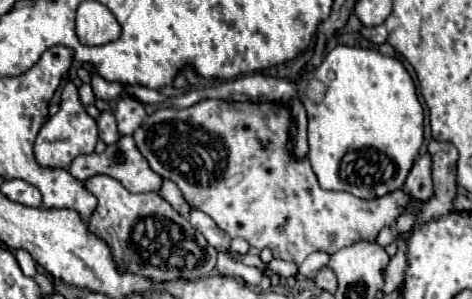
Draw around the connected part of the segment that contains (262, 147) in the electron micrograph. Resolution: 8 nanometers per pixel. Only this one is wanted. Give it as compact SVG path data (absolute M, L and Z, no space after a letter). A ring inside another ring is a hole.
M205 98L189 108L159 108L135 130L133 138L151 170L161 178L173 180L189 206L209 214L229 238L243 238L251 246L269 248L275 258L295 262L297 266L317 250L335 254L359 240L375 240L383 226L393 226L397 214L407 206L403 190L383 198L359 200L347 192L323 190L311 170L309 158L295 160L287 150L291 112L275 102L227 102Z

